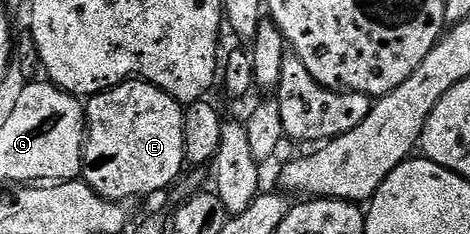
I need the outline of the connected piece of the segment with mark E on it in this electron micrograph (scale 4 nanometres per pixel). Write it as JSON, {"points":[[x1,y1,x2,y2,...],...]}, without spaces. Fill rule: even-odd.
{"points":[[129,79,91,96,86,103,83,182,115,203,166,190,186,167,183,124,184,107,180,102,142,79]]}

